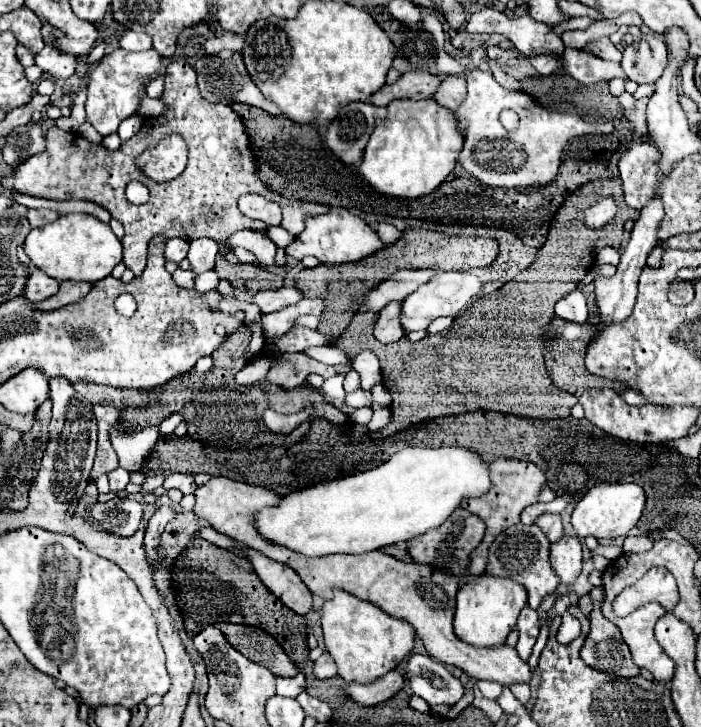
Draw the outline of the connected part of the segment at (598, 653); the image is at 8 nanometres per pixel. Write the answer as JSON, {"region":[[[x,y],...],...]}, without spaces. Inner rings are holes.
{"region":[[[602,586],[594,588],[590,592],[590,600],[594,604],[594,610],[590,614],[590,632],[580,650],[580,658],[590,668],[606,672],[610,676],[620,676],[620,678],[638,676],[640,668],[632,662],[630,650],[622,640],[620,630],[612,622],[608,622],[600,612],[600,604],[604,600],[604,588]]]}

